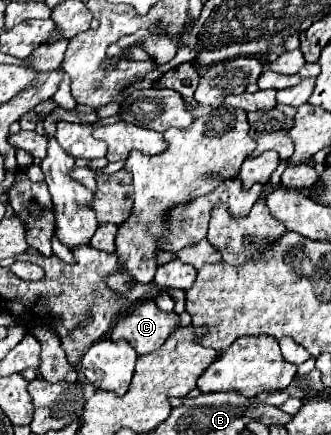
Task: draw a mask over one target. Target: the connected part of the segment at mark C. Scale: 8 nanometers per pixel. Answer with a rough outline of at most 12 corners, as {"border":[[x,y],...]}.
{"border":[[144,299],[120,317],[110,339],[138,355],[160,349],[178,325]]}

